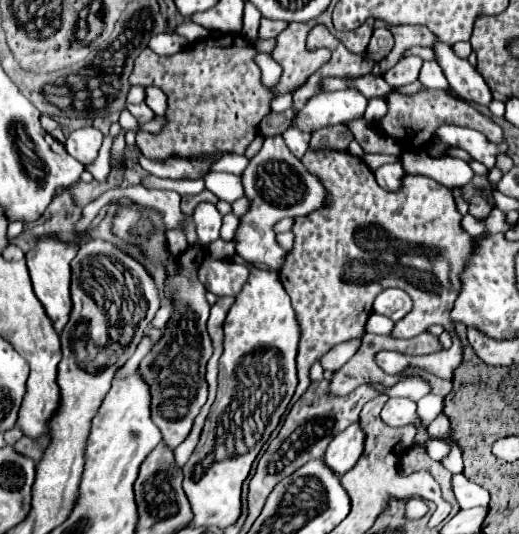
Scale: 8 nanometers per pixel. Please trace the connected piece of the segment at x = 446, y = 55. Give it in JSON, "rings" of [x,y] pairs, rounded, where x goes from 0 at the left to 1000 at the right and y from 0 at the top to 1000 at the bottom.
{"rings":[[[846,77],[846,81],[834,84],[834,92],[838,92],[842,114],[854,125],[854,137],[861,144],[869,167],[884,182],[892,182],[896,189],[911,189],[911,193],[923,193],[923,197],[942,197],[942,189],[950,182],[946,182],[946,170],[938,167],[938,155],[931,152],[927,137],[900,110],[884,110],[873,99],[869,84]]]}

